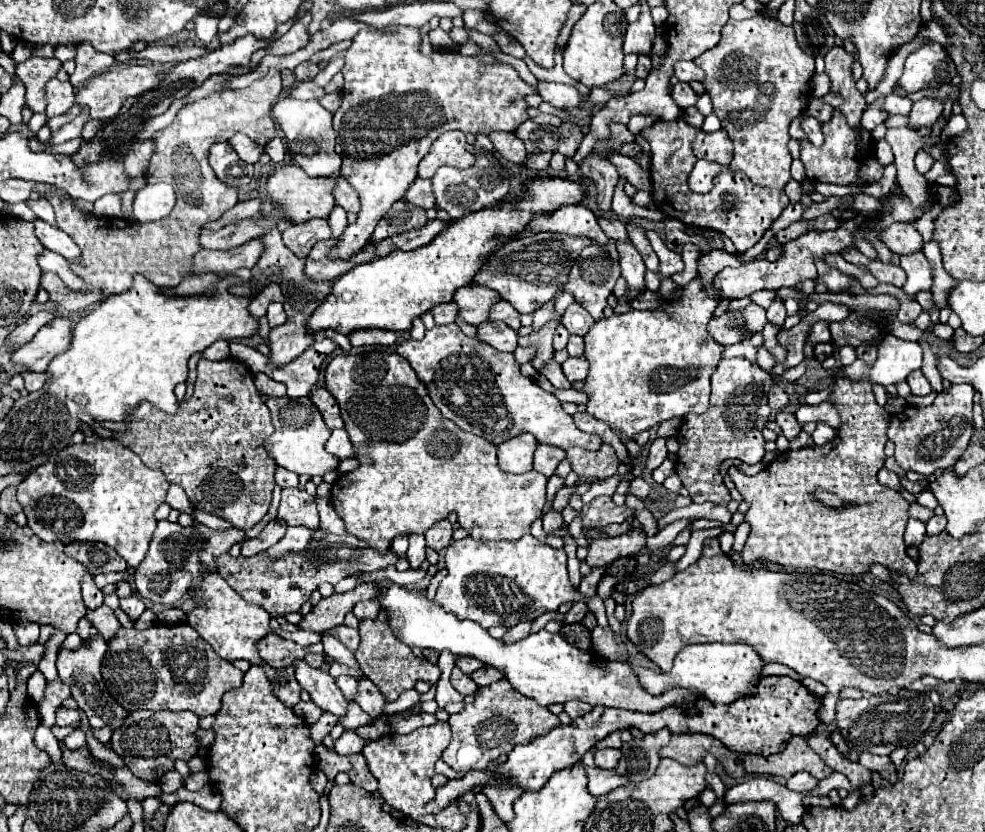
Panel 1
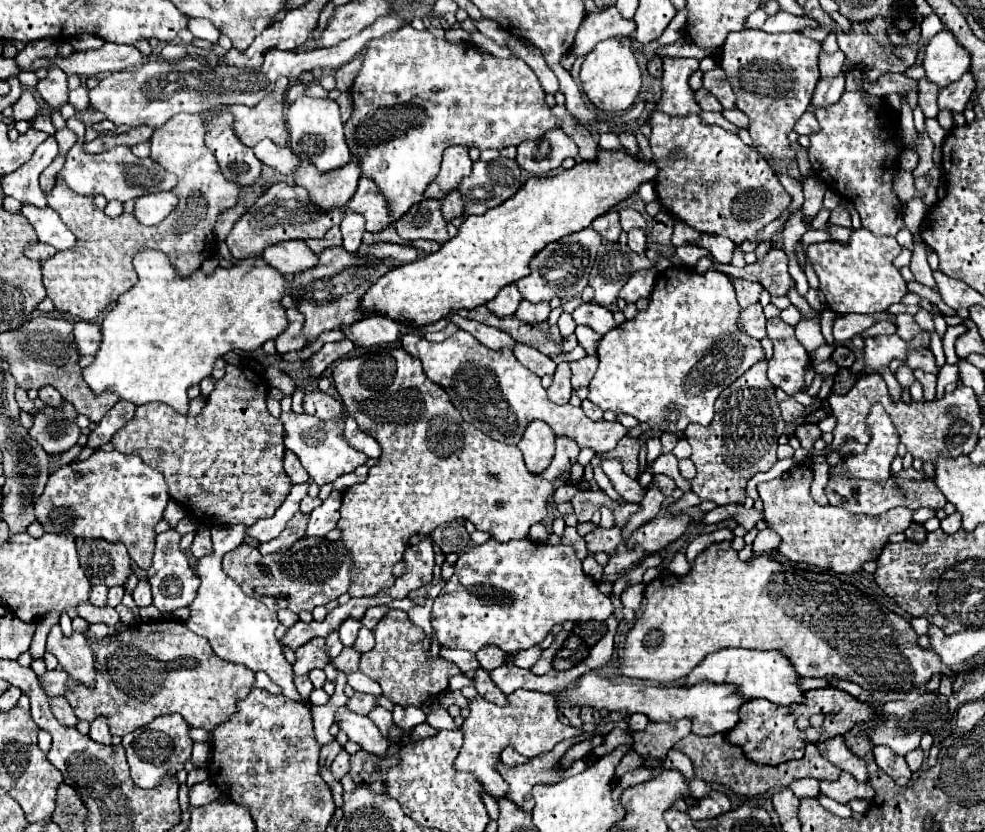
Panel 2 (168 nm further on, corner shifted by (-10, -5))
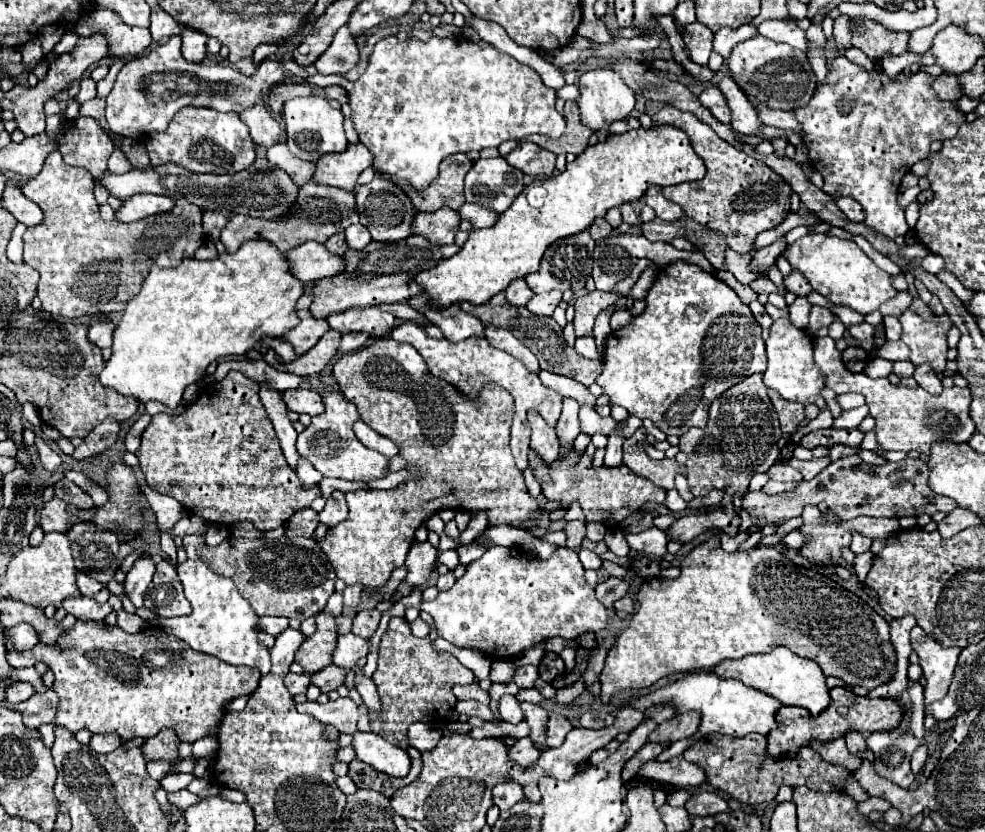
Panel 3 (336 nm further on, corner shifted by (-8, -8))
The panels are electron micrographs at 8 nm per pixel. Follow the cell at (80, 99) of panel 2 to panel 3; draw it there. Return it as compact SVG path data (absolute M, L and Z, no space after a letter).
M90 76L82 78L82 82L80 82L80 92L78 92L76 100L86 102L86 100L90 100L90 98L94 98L94 96L96 96L96 82L94 82Z

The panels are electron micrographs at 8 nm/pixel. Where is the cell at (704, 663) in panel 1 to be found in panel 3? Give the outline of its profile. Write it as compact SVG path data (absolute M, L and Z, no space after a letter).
M778 646L768 654L752 654L738 660L724 660L714 668L714 672L722 678L742 680L744 684L774 696L784 706L802 706L810 710L812 716L818 716L830 706L830 690L826 686L826 676L822 674L822 668L812 660L794 656L784 646Z

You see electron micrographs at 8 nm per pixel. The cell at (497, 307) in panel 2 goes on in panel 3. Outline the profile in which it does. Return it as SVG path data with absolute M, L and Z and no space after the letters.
M520 278L520 280L514 280L508 288L506 288L506 300L512 304L512 306L526 306L526 302L534 296L534 292L528 288L526 280Z

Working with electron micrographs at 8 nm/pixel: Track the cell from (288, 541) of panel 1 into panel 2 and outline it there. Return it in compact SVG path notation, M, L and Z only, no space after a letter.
M332 491L328 499L310 513L306 537L326 537L326 533L336 527L340 519L340 501L342 495L338 491Z

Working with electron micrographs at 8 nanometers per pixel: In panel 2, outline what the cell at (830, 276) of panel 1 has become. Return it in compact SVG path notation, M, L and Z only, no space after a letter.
M856 229L848 245L840 245L838 241L810 245L808 257L820 279L828 309L836 313L874 313L886 311L892 303L900 303L908 293L900 271L892 267L892 261L900 251L902 247L894 237L876 237L868 229Z

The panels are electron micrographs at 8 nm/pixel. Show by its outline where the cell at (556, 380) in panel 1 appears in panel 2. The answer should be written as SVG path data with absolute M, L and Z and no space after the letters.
M518 343L514 347L514 355L516 359L526 365L530 371L534 371L538 377L544 377L544 375L554 375L554 369L556 369L556 363L552 363L546 355L542 355L540 351L528 347L528 345L522 345Z

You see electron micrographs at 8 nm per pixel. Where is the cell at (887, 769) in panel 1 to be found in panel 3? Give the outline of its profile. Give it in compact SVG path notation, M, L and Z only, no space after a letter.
M872 732L866 742L876 756L874 768L880 776L892 780L900 788L908 788L914 782L914 774L910 770L910 756L920 746L920 740L914 734Z

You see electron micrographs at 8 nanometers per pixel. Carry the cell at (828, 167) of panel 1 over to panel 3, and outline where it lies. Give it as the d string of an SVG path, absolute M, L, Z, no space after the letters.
M836 56L828 68L828 76L822 84L818 84L810 102L794 110L796 120L800 120L802 126L802 140L808 148L810 162L824 178L822 192L832 198L850 196L860 202L868 214L868 226L882 232L890 240L908 232L904 210L896 202L898 180L902 180L916 162L928 156L930 144L934 140L954 138L960 124L966 122L966 114L958 110L956 100L948 102L936 96L936 92L932 90L934 80L936 78L926 74L924 70L912 72L910 76L900 72L900 76L892 80L880 66L874 66L870 72L858 64L852 64L846 56Z

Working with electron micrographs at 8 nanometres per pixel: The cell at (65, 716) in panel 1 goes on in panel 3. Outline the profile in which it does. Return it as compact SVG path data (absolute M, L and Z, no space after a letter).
M46 690L42 694L34 694L32 698L28 698L26 702L14 704L10 706L8 702L2 704L8 710L20 710L24 716L24 724L34 730L40 728L42 724L50 724L56 718L56 708L58 708L58 696L54 690Z

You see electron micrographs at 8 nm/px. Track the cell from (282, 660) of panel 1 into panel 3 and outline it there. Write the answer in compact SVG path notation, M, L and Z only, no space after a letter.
M328 612L316 616L316 632L306 638L296 650L296 662L314 674L332 664L332 652L336 646L336 622Z

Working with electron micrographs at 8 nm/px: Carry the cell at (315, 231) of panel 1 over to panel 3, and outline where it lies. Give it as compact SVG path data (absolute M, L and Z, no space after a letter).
M336 234L336 236L332 236L324 246L326 246L332 254L340 254L340 256L348 250L348 246L346 246L346 236L344 236L344 234Z

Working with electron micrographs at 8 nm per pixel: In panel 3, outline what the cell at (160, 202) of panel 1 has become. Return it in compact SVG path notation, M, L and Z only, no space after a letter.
M136 194L122 202L122 206L114 212L118 222L136 222L152 214L168 212L174 206L174 198L156 196L156 194Z

